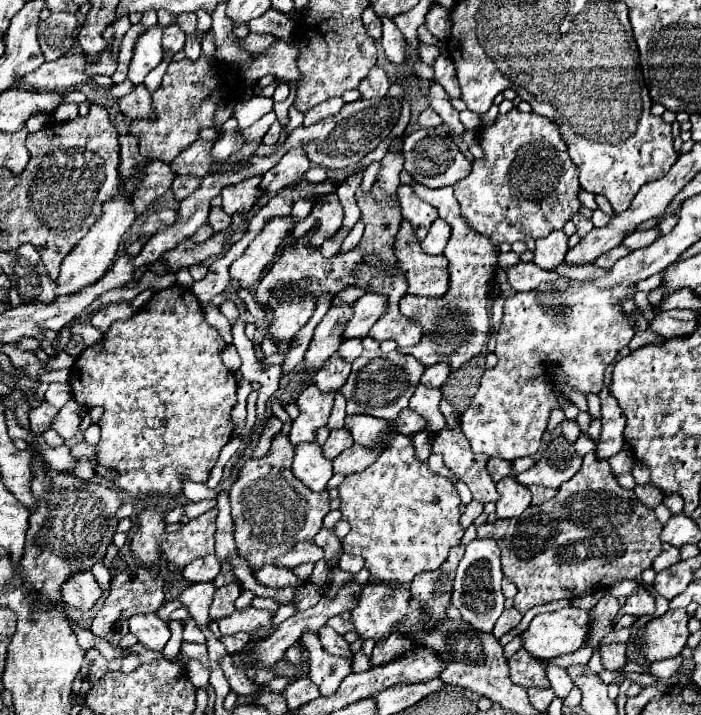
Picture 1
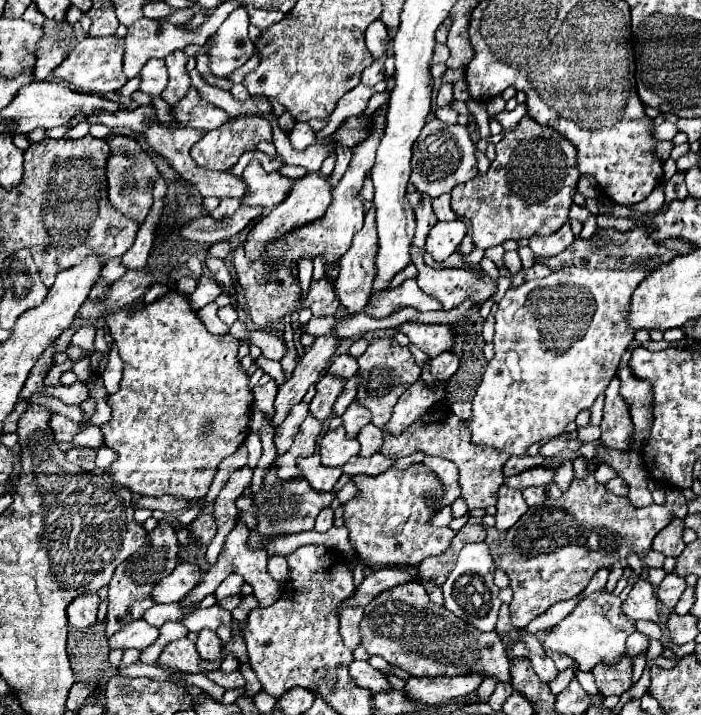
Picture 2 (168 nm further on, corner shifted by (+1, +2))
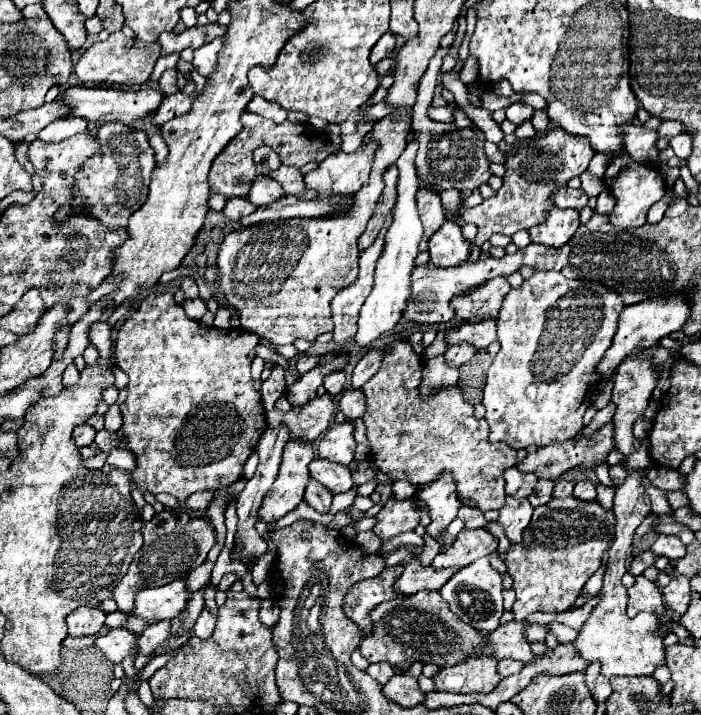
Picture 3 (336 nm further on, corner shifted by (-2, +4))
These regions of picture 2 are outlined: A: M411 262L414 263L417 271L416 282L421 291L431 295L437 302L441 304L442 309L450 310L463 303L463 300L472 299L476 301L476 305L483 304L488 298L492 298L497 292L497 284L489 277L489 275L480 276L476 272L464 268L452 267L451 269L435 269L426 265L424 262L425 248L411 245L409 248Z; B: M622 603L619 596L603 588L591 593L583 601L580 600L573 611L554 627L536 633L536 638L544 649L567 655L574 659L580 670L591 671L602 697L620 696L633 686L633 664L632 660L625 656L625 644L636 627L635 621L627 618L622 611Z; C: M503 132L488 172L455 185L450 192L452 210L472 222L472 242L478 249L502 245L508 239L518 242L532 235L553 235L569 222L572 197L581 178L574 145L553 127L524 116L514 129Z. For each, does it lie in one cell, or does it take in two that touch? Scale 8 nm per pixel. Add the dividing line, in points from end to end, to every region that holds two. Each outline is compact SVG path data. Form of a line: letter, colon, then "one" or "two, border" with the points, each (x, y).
A: one
B: two, border (624, 656), (611, 664), (600, 661), (591, 671)
C: one

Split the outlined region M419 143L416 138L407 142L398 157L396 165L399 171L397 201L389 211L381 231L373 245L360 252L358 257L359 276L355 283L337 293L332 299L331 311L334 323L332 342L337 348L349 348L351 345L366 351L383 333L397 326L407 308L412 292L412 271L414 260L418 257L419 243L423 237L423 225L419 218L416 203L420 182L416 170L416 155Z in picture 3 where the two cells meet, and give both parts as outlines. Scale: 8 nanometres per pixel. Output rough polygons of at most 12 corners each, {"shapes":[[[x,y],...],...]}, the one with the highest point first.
{"shapes":[[[419,143],[398,157],[393,222],[358,314],[366,351],[397,326],[412,292],[423,225]],[[393,210],[373,245],[360,252],[355,283],[332,299],[332,342],[349,348],[374,287]]]}

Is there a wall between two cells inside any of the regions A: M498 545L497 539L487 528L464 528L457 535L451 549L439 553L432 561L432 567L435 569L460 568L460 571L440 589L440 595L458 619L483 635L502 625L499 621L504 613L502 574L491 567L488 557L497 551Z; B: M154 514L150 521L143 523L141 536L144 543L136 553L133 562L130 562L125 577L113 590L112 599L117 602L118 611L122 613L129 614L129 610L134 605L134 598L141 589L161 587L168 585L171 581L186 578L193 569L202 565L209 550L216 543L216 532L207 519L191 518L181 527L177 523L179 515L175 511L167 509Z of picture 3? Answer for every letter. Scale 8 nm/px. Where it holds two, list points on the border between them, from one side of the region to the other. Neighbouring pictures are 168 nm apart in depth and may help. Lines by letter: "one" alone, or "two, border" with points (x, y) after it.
A: two, border (487, 556), (483, 555), (476, 558), (470, 564), (460, 568)
B: one

